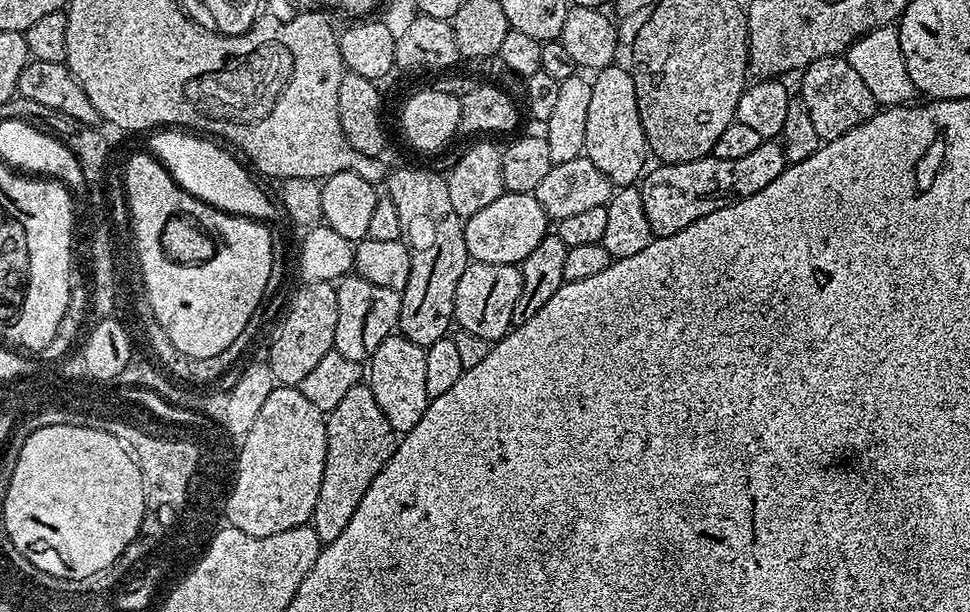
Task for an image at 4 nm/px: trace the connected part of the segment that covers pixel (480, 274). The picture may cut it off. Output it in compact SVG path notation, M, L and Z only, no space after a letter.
M469 263L468 269L462 274L462 278L458 278L458 290L454 290L454 324L461 332L469 332L470 334L478 334L478 338L489 342L501 340L503 336L513 327L512 315L514 314L514 306L518 302L518 294L522 294L522 274L519 267L515 264L477 264Z

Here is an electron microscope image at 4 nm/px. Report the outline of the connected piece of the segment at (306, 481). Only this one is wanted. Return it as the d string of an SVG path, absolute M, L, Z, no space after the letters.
M276 386L262 402L254 426L250 426L248 445L244 448L240 468L240 482L236 495L226 507L227 523L239 531L251 536L269 536L282 534L282 530L294 530L308 524L312 511L318 502L318 490L322 486L322 470L326 462L326 426L325 413L320 412L314 402L306 399L296 386Z

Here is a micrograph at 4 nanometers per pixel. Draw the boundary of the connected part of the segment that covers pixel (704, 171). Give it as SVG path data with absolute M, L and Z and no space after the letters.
M768 138L743 158L718 158L709 154L694 162L660 162L655 166L657 168L649 167L645 171L639 185L642 210L646 210L646 222L653 237L678 234L678 230L686 230L686 226L698 222L698 218L706 218L706 214L714 214L714 210L722 210L737 200L750 198L750 194L758 194L758 190L770 186L770 182L782 174L786 161L783 143Z

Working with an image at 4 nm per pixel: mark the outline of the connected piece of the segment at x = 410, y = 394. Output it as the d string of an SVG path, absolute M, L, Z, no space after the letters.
M393 334L383 340L368 361L368 385L375 401L386 415L386 420L398 434L409 432L418 424L428 408L430 397L426 394L426 350L404 336Z

